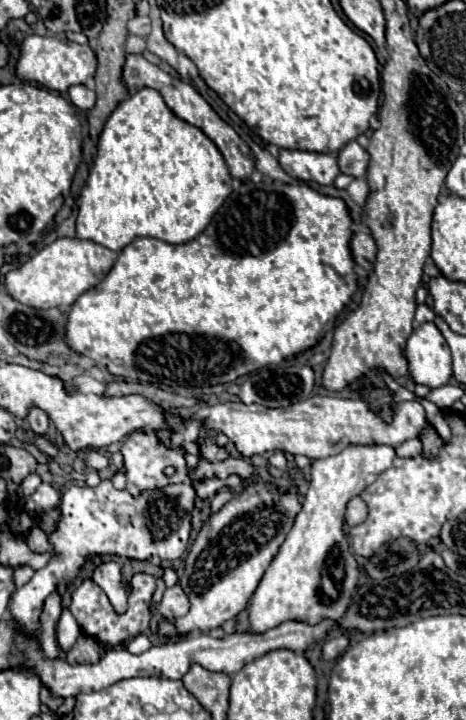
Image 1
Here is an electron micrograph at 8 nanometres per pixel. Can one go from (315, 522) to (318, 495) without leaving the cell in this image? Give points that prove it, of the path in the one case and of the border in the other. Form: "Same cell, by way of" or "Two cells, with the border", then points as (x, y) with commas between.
Same cell, by way of (319, 508)

